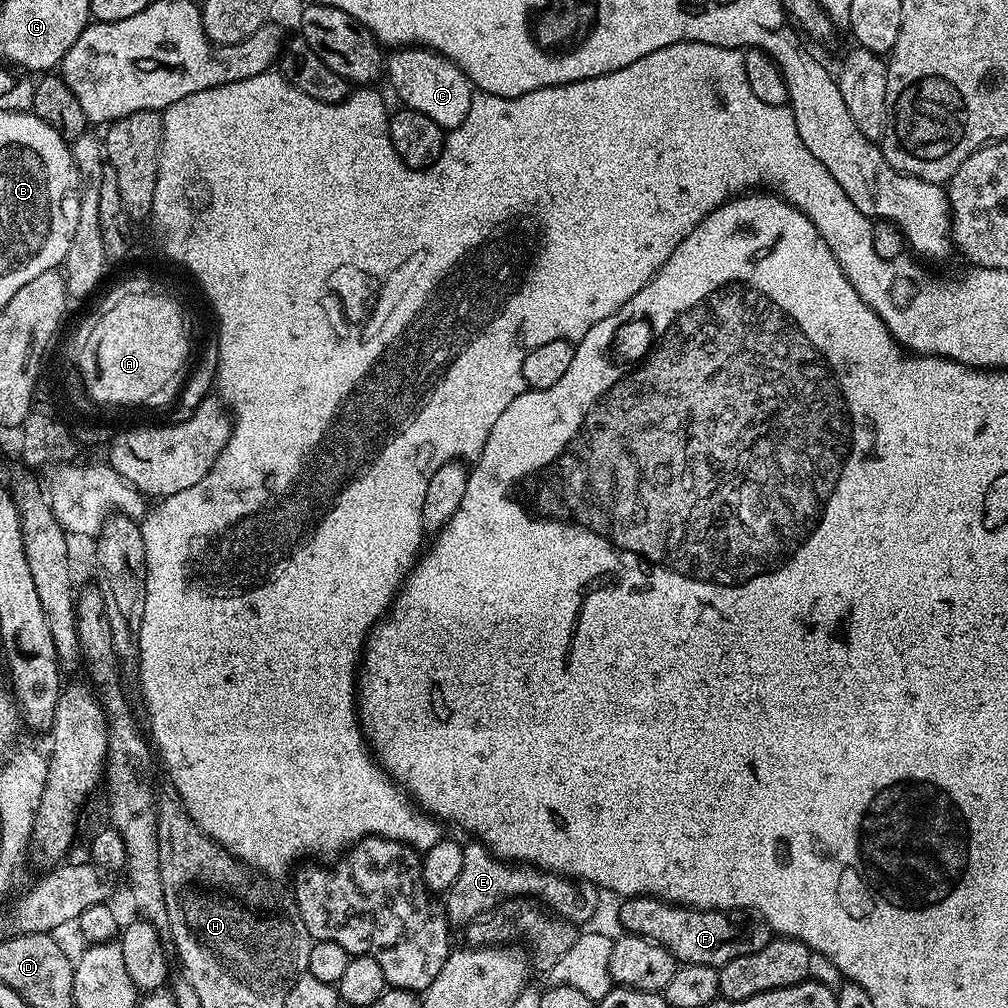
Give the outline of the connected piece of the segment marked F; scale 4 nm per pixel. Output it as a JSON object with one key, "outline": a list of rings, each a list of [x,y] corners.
{"outline":[[[630,896],[619,901],[620,924],[630,936],[641,936],[661,944],[680,964],[694,966],[722,967],[730,958],[738,958],[747,952],[762,950],[774,939],[774,933],[767,923],[752,924],[748,928],[748,940],[726,912],[709,912],[707,908],[689,908],[660,900],[657,896]]]}

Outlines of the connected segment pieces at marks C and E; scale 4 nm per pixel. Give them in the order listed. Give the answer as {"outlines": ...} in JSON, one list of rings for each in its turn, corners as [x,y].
{"outlines":[[[[423,46],[397,47],[387,53],[386,80],[387,76],[389,86],[396,91],[403,107],[418,110],[418,114],[426,114],[426,118],[430,118],[430,122],[438,122],[440,128],[457,128],[470,110],[473,83],[454,61],[446,59],[441,52]]],[[[471,843],[464,844],[462,870],[458,878],[454,878],[454,886],[448,888],[443,901],[444,911],[453,925],[467,926],[477,916],[492,911],[494,906],[515,896],[535,898],[551,915],[577,926],[584,926],[587,920],[595,918],[602,897],[601,889],[596,885],[587,882],[579,884],[559,872],[547,872],[544,868],[535,868],[533,864],[502,860],[483,844]]]]}

